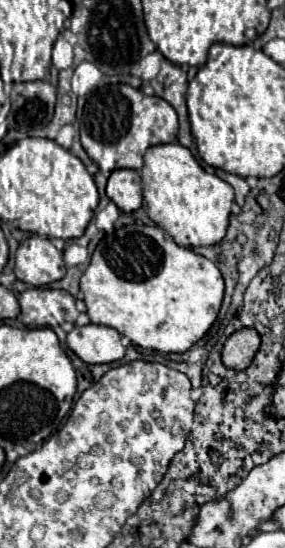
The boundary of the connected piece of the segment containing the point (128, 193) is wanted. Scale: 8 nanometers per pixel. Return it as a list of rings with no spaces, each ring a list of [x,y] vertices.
[[[116,169],[108,179],[106,193],[124,213],[140,209],[142,207],[140,173],[134,169]]]

